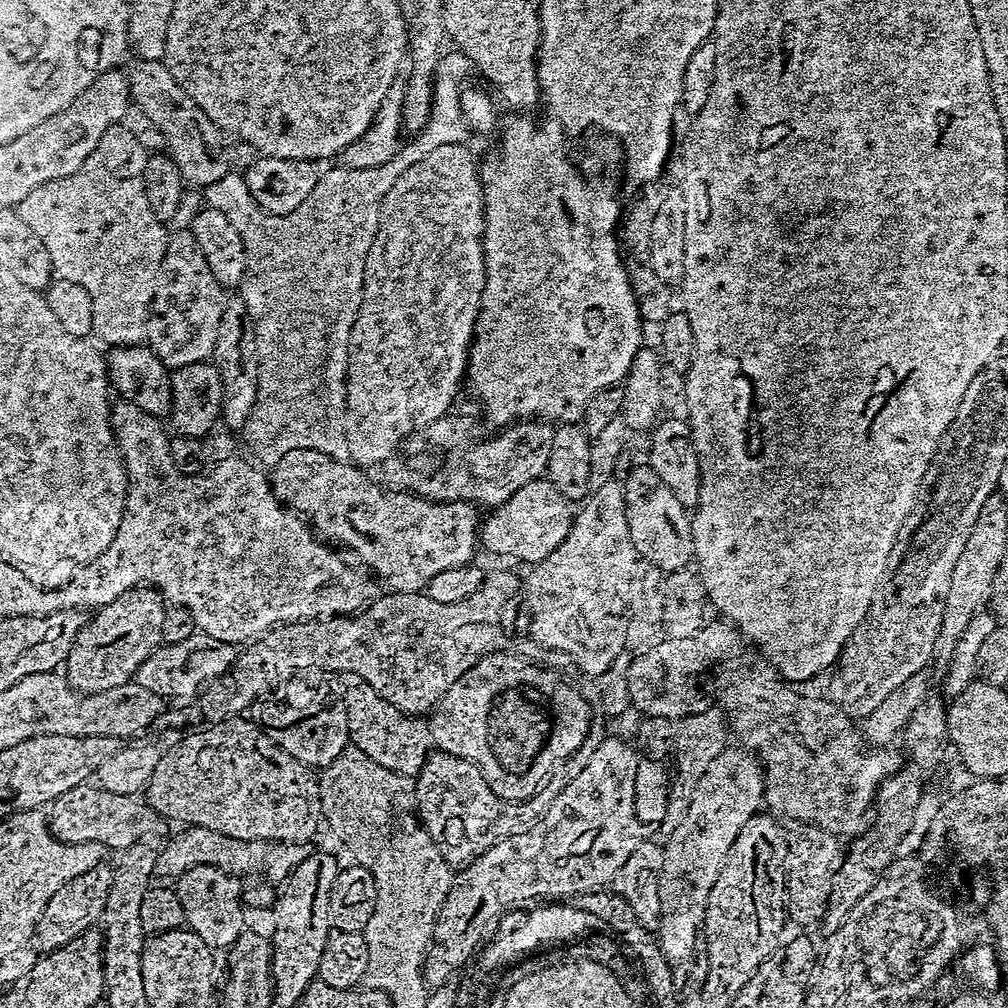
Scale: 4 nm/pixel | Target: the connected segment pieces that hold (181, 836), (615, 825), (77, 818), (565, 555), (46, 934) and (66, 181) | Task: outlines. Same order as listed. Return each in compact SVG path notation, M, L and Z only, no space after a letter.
M184 826L180 833L162 847L156 854L156 876L161 881L172 882L186 870L194 870L194 866L214 866L218 870L227 872L233 878L240 876L256 876L257 881L267 882L272 886L283 885L288 875L295 870L305 858L310 848L307 843L287 844L277 840L239 840L226 838L226 834L218 834L214 830Z
M612 736L609 740L604 740L596 748L596 753L589 758L584 764L584 769L557 794L552 800L552 805L544 812L544 817L541 820L536 820L532 825L529 823L523 830L517 830L511 836L507 836L505 840L500 840L494 846L490 846L490 850L486 850L481 856L476 857L471 864L463 869L464 872L460 877L455 877L454 883L449 887L447 896L440 903L440 913L436 915L436 925L432 931L432 943L428 945L428 953L424 956L424 982L429 986L439 986L447 984L453 978L452 975L467 962L468 959L475 957L480 952L482 947L491 940L492 936L498 930L499 923L508 912L514 912L523 909L525 906L531 905L533 902L560 902L565 898L573 898L581 896L583 892L594 892L603 889L605 886L619 877L621 870L627 866L629 858L637 855L641 851L640 843L644 840L645 825L641 824L634 810L634 782L635 775L638 771L638 766L642 756L635 748L624 740L619 740L618 737Z
M91 783L66 790L66 794L52 801L50 811L50 827L57 840L64 844L94 844L104 850L123 850L147 841L162 825L162 817L143 799L110 794Z
M614 478L610 483L595 489L579 508L564 541L545 560L531 565L529 572L532 573L528 580L526 576L526 611L532 615L529 635L536 644L570 654L581 673L595 678L623 655L622 650L628 638L630 597L634 592L634 573L637 571L638 557L634 542L630 542L630 526L626 526L624 486L619 479Z
M102 862L96 868L81 870L72 880L58 886L58 890L54 890L54 894L50 894L50 902L46 902L36 923L35 947L41 953L53 952L55 948L66 946L66 942L89 931L99 921L102 910L106 906L106 894L110 894L111 881L112 868Z
M86 163L66 178L40 184L38 190L22 198L18 211L22 222L26 222L26 226L30 226L45 244L53 273L66 282L78 282L78 286L90 294L90 302L94 302L92 330L95 339L105 340L108 346L143 345L158 266L164 257L170 232L154 218L141 181L119 180L109 176L104 168Z

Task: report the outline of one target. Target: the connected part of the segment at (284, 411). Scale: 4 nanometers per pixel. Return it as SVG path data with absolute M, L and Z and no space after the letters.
M445 51L436 64L432 90L432 113L426 122L426 126L412 139L409 139L412 141L409 144L407 141L401 147L400 153L390 162L386 162L386 166L374 166L374 170L350 170L349 168L333 166L329 172L325 171L321 175L320 181L314 186L314 190L310 190L310 198L306 198L306 202L302 202L302 206L298 206L298 210L294 210L285 216L269 216L267 212L263 212L254 202L243 175L231 170L225 171L224 176L218 178L218 182L209 184L203 189L202 196L207 207L222 210L222 214L226 214L226 218L230 218L234 230L238 230L238 234L242 236L242 242L246 246L246 254L248 255L248 268L244 271L244 283L242 285L242 293L244 292L242 302L248 307L248 313L251 314L254 326L257 328L257 337L259 338L257 348L260 352L261 375L258 382L260 396L254 402L254 410L248 419L246 435L248 435L248 444L252 447L253 454L261 460L261 462L259 461L261 465L277 464L282 458L282 454L290 454L290 450L318 450L322 454L328 454L330 458L348 460L348 443L346 442L343 423L341 423L344 414L344 382L348 378L348 339L350 338L350 330L354 326L354 318L360 309L360 299L364 289L364 263L366 262L366 254L374 242L374 234L378 230L378 218L380 217L380 207L384 201L384 196L390 194L390 186L394 186L394 182L398 182L400 175L410 166L414 166L414 162L422 162L422 158L426 158L426 154L431 154L433 150L438 150L438 146L462 144L469 139L467 136L470 136L470 129L462 114L460 93L466 84L464 79L470 74L473 75L474 65L472 59L464 52L451 51Z

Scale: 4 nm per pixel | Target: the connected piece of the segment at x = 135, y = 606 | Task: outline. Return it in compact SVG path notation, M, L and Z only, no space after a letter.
M141 586L126 590L114 602L99 609L80 631L66 661L68 687L79 692L101 692L129 683L138 666L164 643L162 618L166 601L154 588Z

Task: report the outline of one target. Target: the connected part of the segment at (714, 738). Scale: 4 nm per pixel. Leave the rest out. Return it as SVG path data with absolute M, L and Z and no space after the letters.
M696 712L678 719L670 718L646 718L640 723L638 740L642 744L641 749L651 757L665 759L670 756L677 768L674 780L675 793L682 800L689 799L693 790L697 788L706 767L714 762L718 754L722 754L726 747L724 732L726 736L726 724L719 713Z

